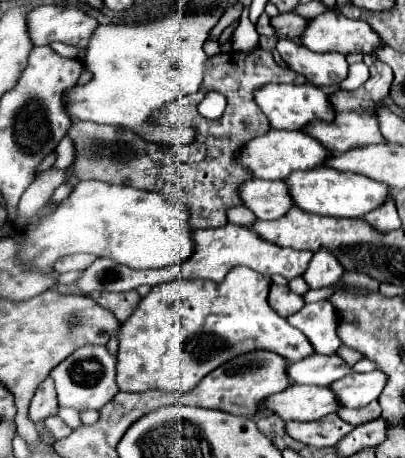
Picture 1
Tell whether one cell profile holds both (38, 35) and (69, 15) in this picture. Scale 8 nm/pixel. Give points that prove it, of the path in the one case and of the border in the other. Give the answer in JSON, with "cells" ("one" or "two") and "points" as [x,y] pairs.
{"cells":"one","points":[[53,23]]}

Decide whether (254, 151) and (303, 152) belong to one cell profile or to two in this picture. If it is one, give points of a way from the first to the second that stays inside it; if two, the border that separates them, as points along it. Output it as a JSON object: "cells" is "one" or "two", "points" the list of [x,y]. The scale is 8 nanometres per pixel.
{"cells":"one","points":[[281,152],[302,142]]}

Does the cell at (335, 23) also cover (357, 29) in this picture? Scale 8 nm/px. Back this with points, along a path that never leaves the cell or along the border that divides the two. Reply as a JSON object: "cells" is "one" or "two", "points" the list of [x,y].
{"cells":"one","points":[[343,27]]}

